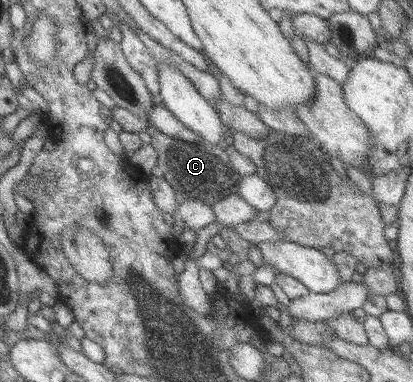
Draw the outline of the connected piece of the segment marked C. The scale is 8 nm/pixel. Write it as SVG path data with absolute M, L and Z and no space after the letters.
M151 131L150 147L157 155L156 174L175 191L178 202L191 199L212 206L216 201L237 193L240 175L231 167L226 151L211 144L184 142L164 133Z

